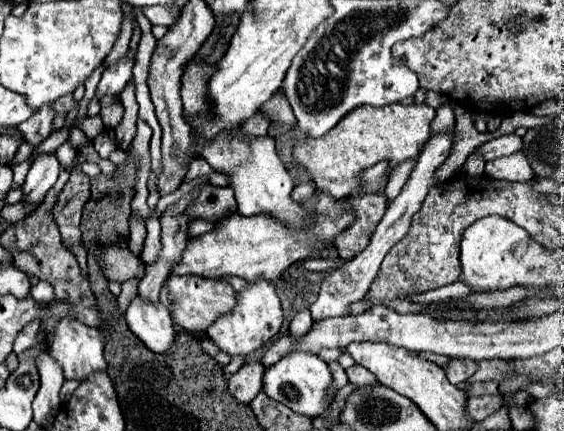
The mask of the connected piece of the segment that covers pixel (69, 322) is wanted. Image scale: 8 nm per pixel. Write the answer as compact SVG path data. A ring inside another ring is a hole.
M62 319L56 325L48 351L64 367L66 379L84 381L92 371L104 369L104 341L100 331L74 319Z

